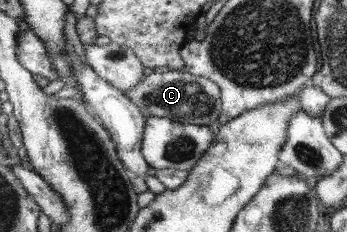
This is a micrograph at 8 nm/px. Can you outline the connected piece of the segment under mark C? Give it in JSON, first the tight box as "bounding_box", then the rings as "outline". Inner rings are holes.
{"bounding_box":[125,70,222,125],"outline":[[[184,70],[161,72],[161,74],[153,72],[149,76],[144,76],[137,87],[125,91],[125,96],[140,109],[146,107],[151,116],[169,118],[181,124],[210,125],[212,122],[217,122],[222,106],[221,92],[215,82],[195,77]]]}

